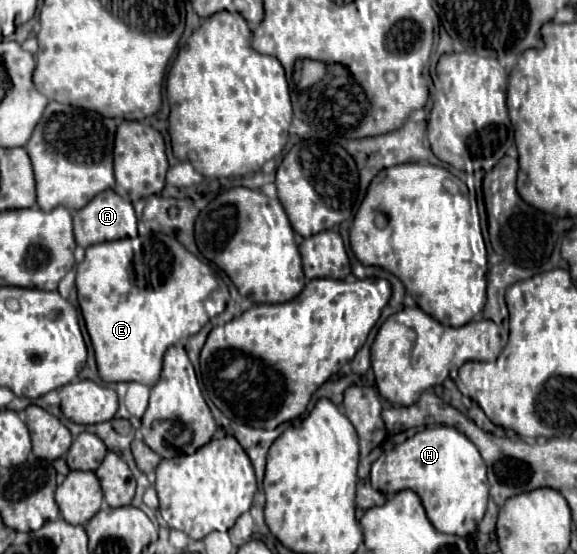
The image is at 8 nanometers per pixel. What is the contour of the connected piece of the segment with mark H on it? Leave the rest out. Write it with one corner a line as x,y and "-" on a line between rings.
429,426
390,451
373,463
369,476
372,487
386,495
413,490
419,494
427,518
439,532
463,538
471,536
487,510
489,498
487,468
475,444
457,428

